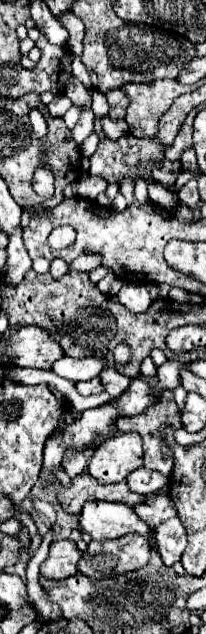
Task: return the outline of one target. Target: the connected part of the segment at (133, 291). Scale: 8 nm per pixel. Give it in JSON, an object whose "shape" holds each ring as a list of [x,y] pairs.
{"shape":[[[126,281],[122,285],[122,289],[120,289],[120,293],[116,297],[132,313],[144,313],[152,305],[152,301],[154,301],[152,295],[150,295],[150,291],[146,289],[146,285],[142,285],[142,283],[130,283],[130,281]]]}

